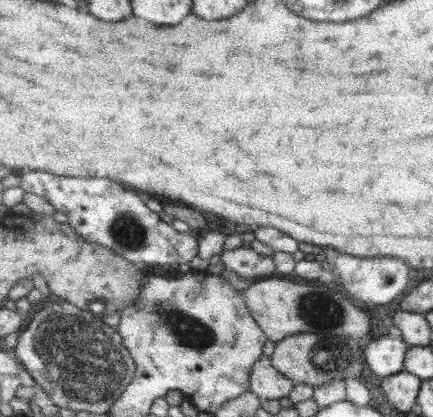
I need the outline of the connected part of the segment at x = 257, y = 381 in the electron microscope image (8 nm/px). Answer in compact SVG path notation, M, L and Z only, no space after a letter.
M264 355L255 364L252 377L252 392L261 399L273 401L273 399L291 398L296 388L295 381L281 373L273 363L272 356Z

